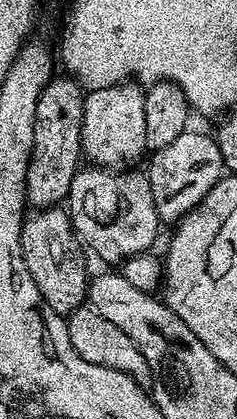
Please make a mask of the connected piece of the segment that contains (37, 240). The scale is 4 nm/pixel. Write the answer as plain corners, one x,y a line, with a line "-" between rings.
50,207
30,212
22,222
20,247
31,279
35,280
39,293
56,314
67,317
86,302
89,274
83,243
64,208

